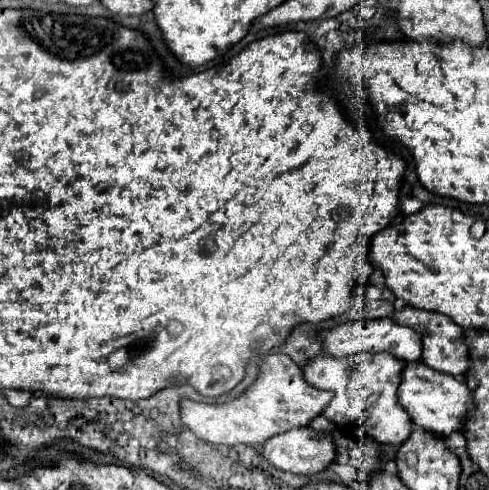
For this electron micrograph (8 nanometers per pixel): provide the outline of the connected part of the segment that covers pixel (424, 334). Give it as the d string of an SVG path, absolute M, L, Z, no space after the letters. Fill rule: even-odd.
M405 307L403 311L395 311L393 319L397 323L409 325L411 329L419 331L421 329L421 339L423 339L423 363L429 365L435 371L453 375L453 377L463 377L469 369L469 347L465 341L465 331L463 327L459 327L457 323L453 323L451 319L447 319L445 315L439 313L431 313L431 311L419 311L415 307Z

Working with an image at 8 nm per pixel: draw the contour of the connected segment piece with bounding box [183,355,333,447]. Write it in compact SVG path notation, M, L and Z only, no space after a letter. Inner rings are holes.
M269 355L261 365L257 381L237 399L223 405L183 401L183 423L203 441L235 447L239 443L259 447L269 437L295 427L307 427L333 399L331 391L307 387L303 371L287 355Z

